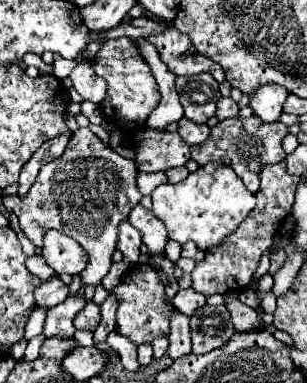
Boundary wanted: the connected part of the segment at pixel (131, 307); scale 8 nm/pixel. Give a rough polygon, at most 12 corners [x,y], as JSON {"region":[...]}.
{"region":[[152,265],[110,291],[136,347],[168,337],[172,305]]}

